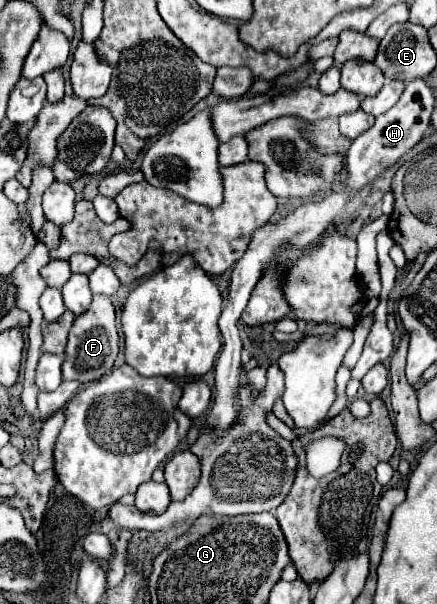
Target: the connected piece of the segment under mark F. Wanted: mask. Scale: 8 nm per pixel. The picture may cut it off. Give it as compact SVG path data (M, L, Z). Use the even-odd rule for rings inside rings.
M93 295L89 309L75 317L75 323L69 331L69 343L65 349L65 361L61 367L65 381L89 383L113 369L113 361L119 353L119 335L115 327L115 309L107 295Z

